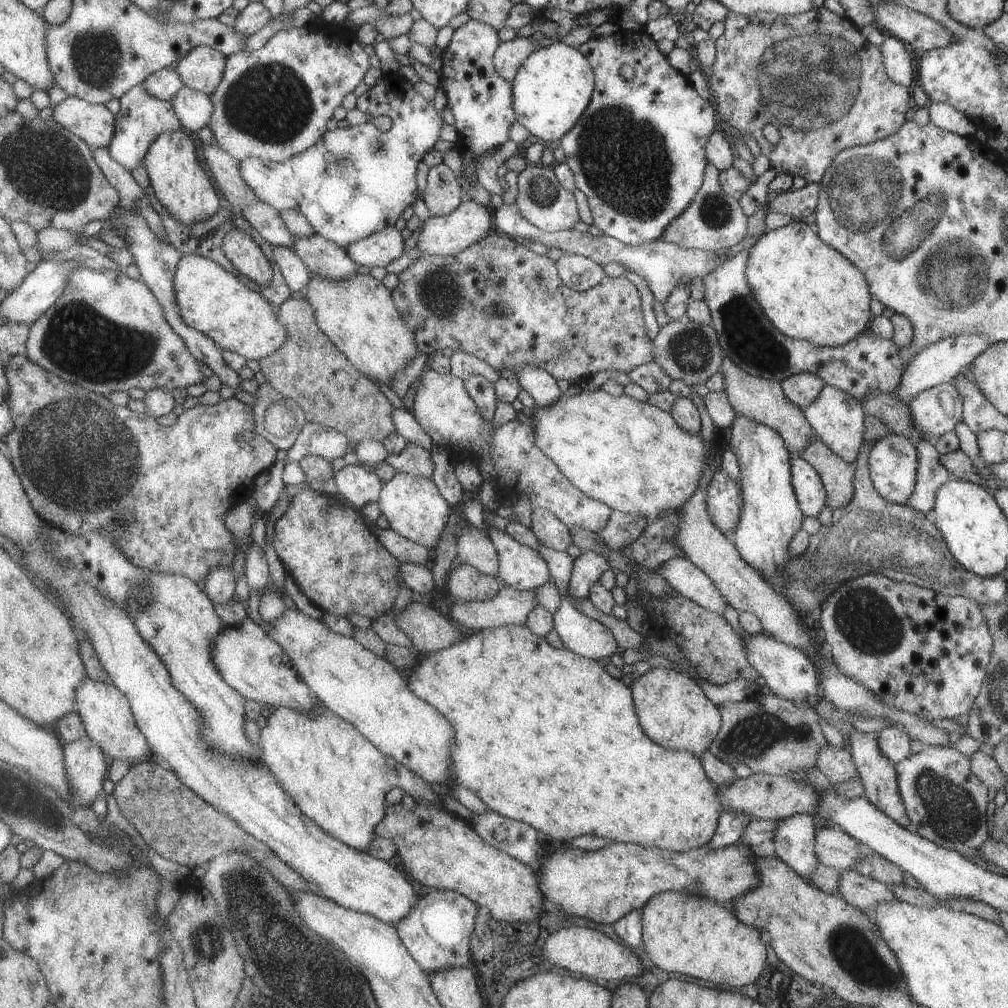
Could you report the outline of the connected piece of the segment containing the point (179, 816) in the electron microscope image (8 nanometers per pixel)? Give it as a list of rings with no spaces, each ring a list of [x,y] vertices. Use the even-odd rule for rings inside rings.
[[[153,756],[133,763],[129,775],[116,785],[113,794],[121,813],[136,827],[150,848],[165,859],[191,868],[196,874],[213,858],[233,850],[245,850],[265,868],[269,868],[287,891],[314,891],[312,884],[277,856],[265,842],[259,841],[232,817],[224,816],[219,809],[208,804],[188,788],[174,770],[165,770],[161,764],[157,764]]]

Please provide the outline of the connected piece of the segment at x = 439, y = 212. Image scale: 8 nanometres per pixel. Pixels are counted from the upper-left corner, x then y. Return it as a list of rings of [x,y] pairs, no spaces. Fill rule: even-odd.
[[[448,162],[430,170],[423,200],[431,215],[439,217],[452,214],[466,200],[462,182]]]

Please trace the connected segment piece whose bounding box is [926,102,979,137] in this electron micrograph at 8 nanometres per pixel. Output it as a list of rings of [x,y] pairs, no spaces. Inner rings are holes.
[[[928,103],[929,122],[933,126],[942,130],[947,130],[952,134],[973,137],[979,135],[971,120],[968,120],[961,112],[953,109],[949,104]]]

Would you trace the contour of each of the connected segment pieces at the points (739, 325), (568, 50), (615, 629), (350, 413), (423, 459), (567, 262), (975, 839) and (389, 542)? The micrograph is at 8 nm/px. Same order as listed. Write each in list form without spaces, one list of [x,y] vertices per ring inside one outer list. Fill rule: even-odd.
[[[741,250],[733,258],[725,259],[718,268],[715,268],[702,279],[704,302],[708,307],[712,321],[711,326],[716,331],[718,344],[725,358],[747,375],[776,381],[777,383],[796,373],[812,373],[819,376],[819,379],[825,385],[845,392],[848,396],[859,400],[876,391],[882,394],[890,394],[897,389],[904,366],[900,362],[898,347],[890,339],[880,338],[867,330],[864,334],[859,334],[842,346],[819,347],[807,340],[788,338],[779,330],[776,330],[763,315],[760,305],[756,302],[752,290],[746,282],[748,250]]]
[[[554,42],[535,52],[512,84],[518,122],[545,142],[562,142],[587,111],[594,93],[594,70],[579,48]]]
[[[572,596],[577,608],[581,612],[586,613],[588,618],[594,619],[596,622],[603,624],[611,633],[618,645],[620,651],[642,650],[644,648],[643,637],[634,632],[627,624],[626,620],[617,620],[611,614],[605,615],[594,608],[594,605],[588,600],[579,601]]]
[[[301,294],[293,295],[281,306],[278,316],[288,329],[289,341],[284,348],[279,348],[276,354],[260,361],[261,372],[282,396],[295,400],[299,404],[308,423],[320,423],[327,429],[336,429],[344,433],[350,440],[351,448],[363,440],[375,440],[382,443],[389,434],[397,430],[393,422],[394,406],[389,402],[389,398],[383,394],[383,390],[377,383],[355,368],[338,346],[322,332],[318,326],[313,304],[308,299]]]
[[[408,443],[398,455],[390,454],[385,461],[400,472],[422,475],[429,479],[433,479],[436,470],[432,452],[427,452],[417,444]]]
[[[564,253],[556,264],[563,283],[575,291],[587,291],[605,275],[601,265],[582,255]]]
[[[925,747],[894,765],[899,797],[911,829],[937,847],[968,855],[988,838],[986,787],[970,772],[970,758],[950,747]]]
[[[379,530],[378,540],[395,556],[401,564],[412,563],[417,565],[430,565],[433,561],[433,550],[422,546],[413,540],[408,540],[395,530]]]

